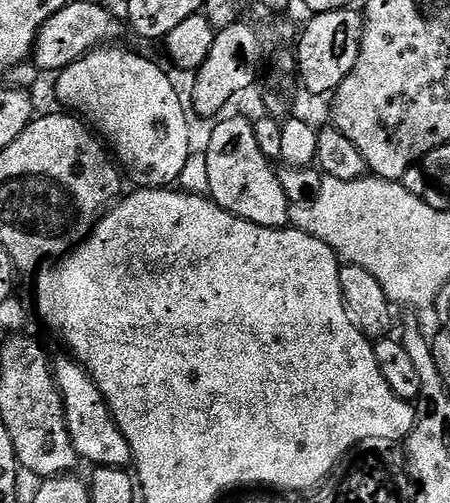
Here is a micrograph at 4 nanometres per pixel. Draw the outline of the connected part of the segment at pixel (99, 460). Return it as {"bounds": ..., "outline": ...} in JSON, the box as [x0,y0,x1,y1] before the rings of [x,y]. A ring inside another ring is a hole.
{"bounds":[53,353,131,467],"outline":[[[62,353],[59,359],[53,360],[54,380],[57,381],[59,389],[62,391],[64,401],[64,413],[68,421],[68,433],[72,445],[76,449],[79,460],[90,462],[94,467],[125,467],[131,466],[130,446],[120,433],[96,381],[77,359],[69,354]]]}

